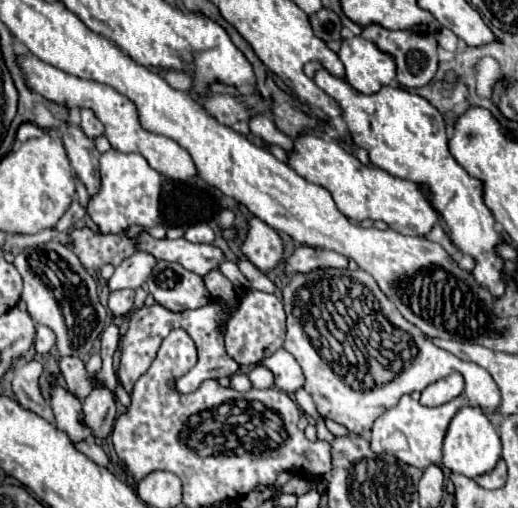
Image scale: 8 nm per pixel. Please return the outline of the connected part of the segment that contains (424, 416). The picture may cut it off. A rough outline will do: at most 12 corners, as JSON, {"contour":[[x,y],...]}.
{"contour":[[410,394],[372,426],[370,448],[420,470],[464,404],[426,408]]}

